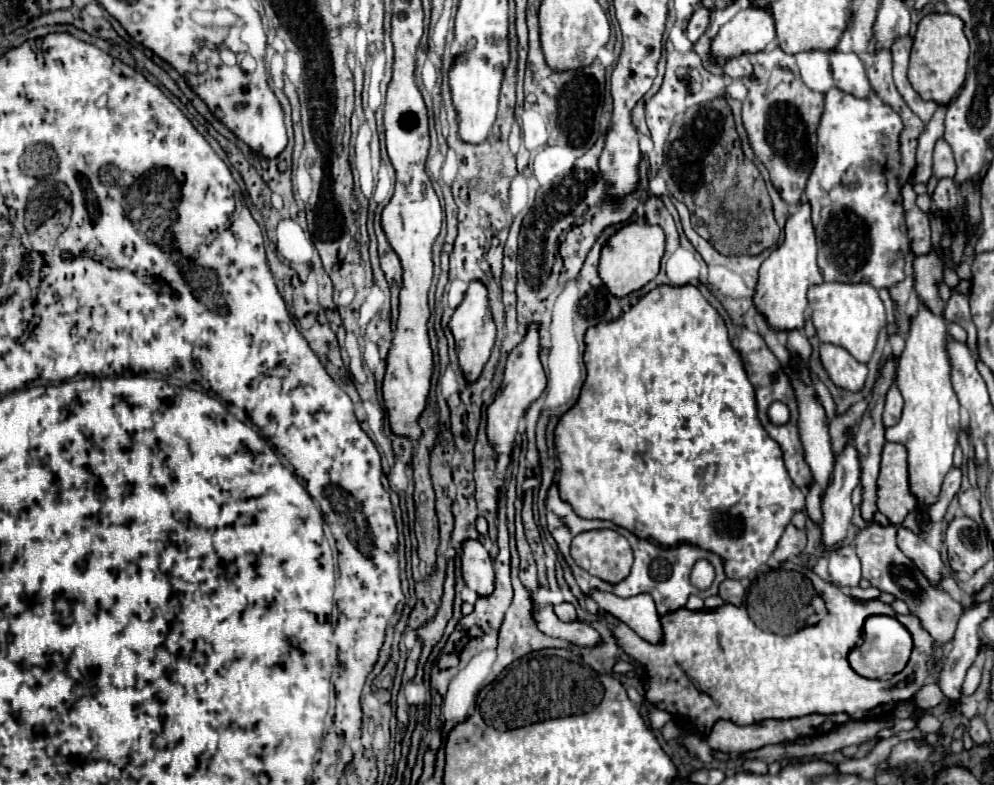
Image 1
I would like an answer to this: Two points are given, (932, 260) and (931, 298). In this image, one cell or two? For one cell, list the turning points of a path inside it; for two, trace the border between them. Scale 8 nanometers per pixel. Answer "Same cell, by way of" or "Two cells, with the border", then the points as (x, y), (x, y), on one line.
Same cell, by way of (929, 294)

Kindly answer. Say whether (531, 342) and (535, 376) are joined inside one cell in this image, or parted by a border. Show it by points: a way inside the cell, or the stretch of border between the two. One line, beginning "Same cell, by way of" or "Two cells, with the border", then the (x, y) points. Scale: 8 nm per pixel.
Same cell, by way of (529, 359)

